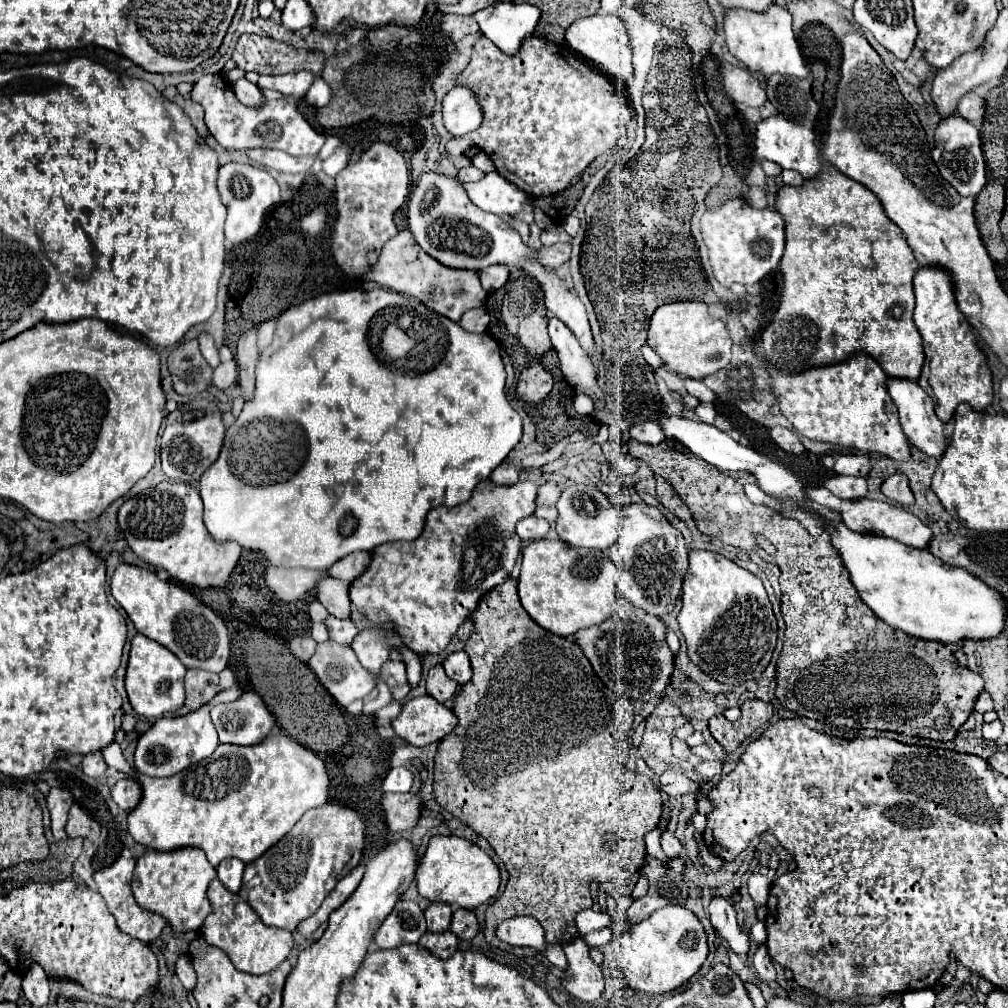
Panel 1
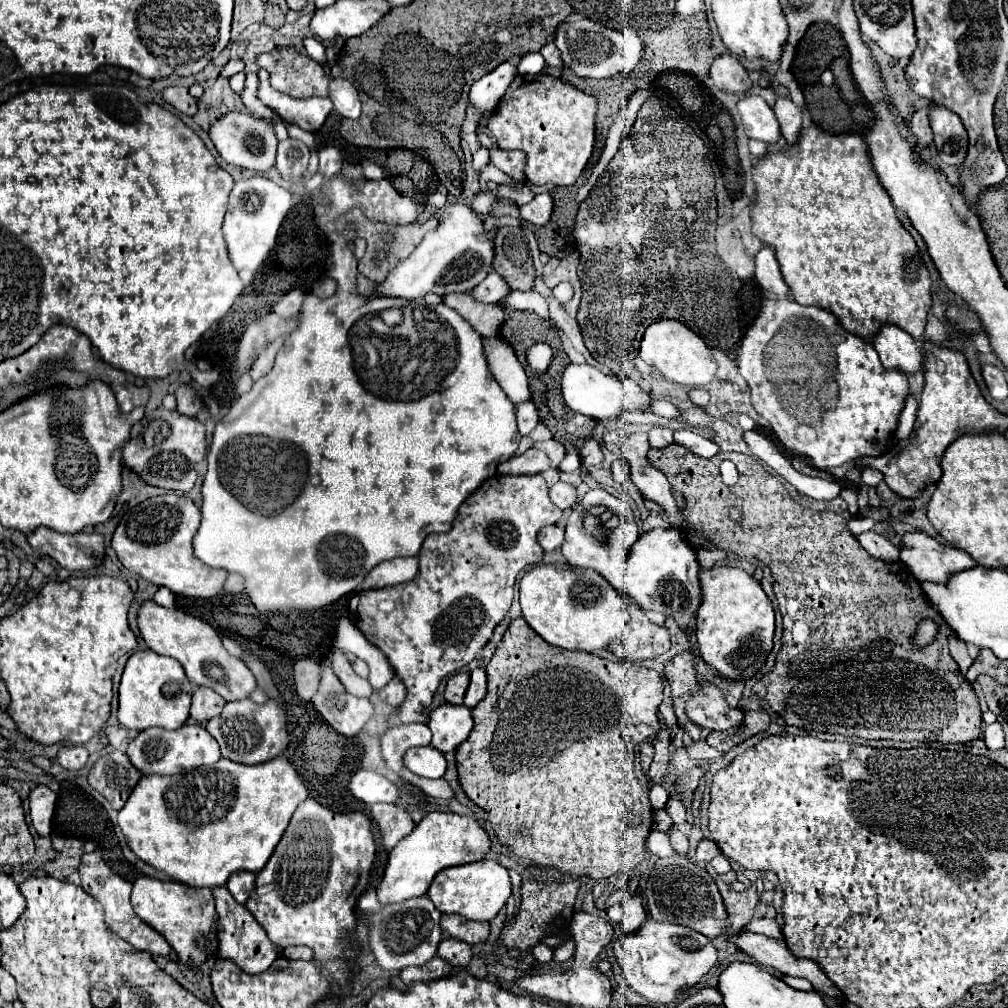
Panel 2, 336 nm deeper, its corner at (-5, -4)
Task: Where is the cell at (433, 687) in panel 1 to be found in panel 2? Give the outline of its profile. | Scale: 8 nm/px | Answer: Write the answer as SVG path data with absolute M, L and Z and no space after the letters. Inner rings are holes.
M469 672L453 674L453 676L447 680L447 686L445 686L445 692L443 692L445 700L451 702L451 704L461 704L467 686L469 686Z

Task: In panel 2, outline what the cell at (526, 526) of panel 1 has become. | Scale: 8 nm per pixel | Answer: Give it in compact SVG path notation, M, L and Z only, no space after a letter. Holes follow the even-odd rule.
M553 524L553 526L541 528L539 534L537 534L537 540L539 540L539 544L541 544L545 550L555 550L555 548L559 548L559 546L563 544L563 534L565 534L565 532L563 532L557 524Z

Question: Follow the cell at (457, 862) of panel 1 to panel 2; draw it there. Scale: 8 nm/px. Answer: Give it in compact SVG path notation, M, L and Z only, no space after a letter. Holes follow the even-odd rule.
M479 860L463 866L451 866L441 870L435 880L431 882L431 888L427 896L433 900L435 908L439 912L449 914L461 914L471 920L491 920L497 916L497 912L503 908L511 894L511 880L507 874L507 868L503 868L495 860Z

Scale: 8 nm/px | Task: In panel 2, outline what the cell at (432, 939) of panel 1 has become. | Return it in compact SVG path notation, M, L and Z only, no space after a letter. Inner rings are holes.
M439 956L431 958L427 964L421 964L421 966L411 966L411 968L405 968L401 972L401 980L405 984L411 984L411 982L427 982L427 980L435 980L435 978L443 978L443 976L449 976L453 972L453 966L447 964L445 960L441 960Z

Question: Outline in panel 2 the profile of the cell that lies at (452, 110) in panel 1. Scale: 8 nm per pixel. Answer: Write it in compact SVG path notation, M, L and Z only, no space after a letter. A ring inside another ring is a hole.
M511 62L499 64L495 70L479 78L469 90L469 106L473 106L481 118L487 118L503 98L507 86L517 76L515 66Z

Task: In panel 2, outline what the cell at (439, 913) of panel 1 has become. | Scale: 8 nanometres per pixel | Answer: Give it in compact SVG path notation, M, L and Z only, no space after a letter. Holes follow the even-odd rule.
M443 938L437 948L437 954L453 966L467 966L473 956L471 946L461 940L455 940L455 938Z

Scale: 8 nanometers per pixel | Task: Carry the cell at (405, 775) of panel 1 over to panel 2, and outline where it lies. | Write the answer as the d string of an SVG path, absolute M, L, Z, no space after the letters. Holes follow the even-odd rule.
M357 770L349 780L349 790L365 804L395 802L399 798L399 788L383 774L373 770Z

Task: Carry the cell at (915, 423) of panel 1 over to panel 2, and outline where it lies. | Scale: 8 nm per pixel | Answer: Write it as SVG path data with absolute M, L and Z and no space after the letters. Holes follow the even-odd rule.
M885 326L873 340L873 346L887 370L899 370L905 376L921 372L921 352L917 342L895 326Z

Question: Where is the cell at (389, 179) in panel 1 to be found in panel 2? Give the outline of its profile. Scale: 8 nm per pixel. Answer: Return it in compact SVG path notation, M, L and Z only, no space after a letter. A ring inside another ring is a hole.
M365 160L361 166L363 166L363 174L365 174L365 178L385 178L385 170L383 170L381 166L377 166L375 162Z

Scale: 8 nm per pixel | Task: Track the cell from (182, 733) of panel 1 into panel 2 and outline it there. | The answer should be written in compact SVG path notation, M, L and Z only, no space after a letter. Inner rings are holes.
M185 724L177 730L165 730L165 728L147 728L139 732L139 736L129 744L127 756L131 764L141 774L181 774L185 770L193 770L199 766L211 766L221 758L217 740L199 724Z

